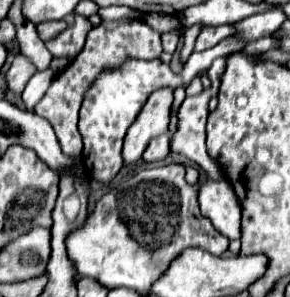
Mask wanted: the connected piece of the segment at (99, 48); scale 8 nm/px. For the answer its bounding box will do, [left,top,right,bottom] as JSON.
[35,19,163,157]

